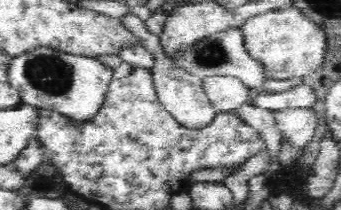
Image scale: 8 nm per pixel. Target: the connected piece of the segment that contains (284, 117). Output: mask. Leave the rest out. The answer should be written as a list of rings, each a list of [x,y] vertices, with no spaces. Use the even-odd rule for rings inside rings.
[[[287,108],[274,112],[282,139],[300,149],[304,149],[312,139],[316,127],[315,112],[307,108]]]

